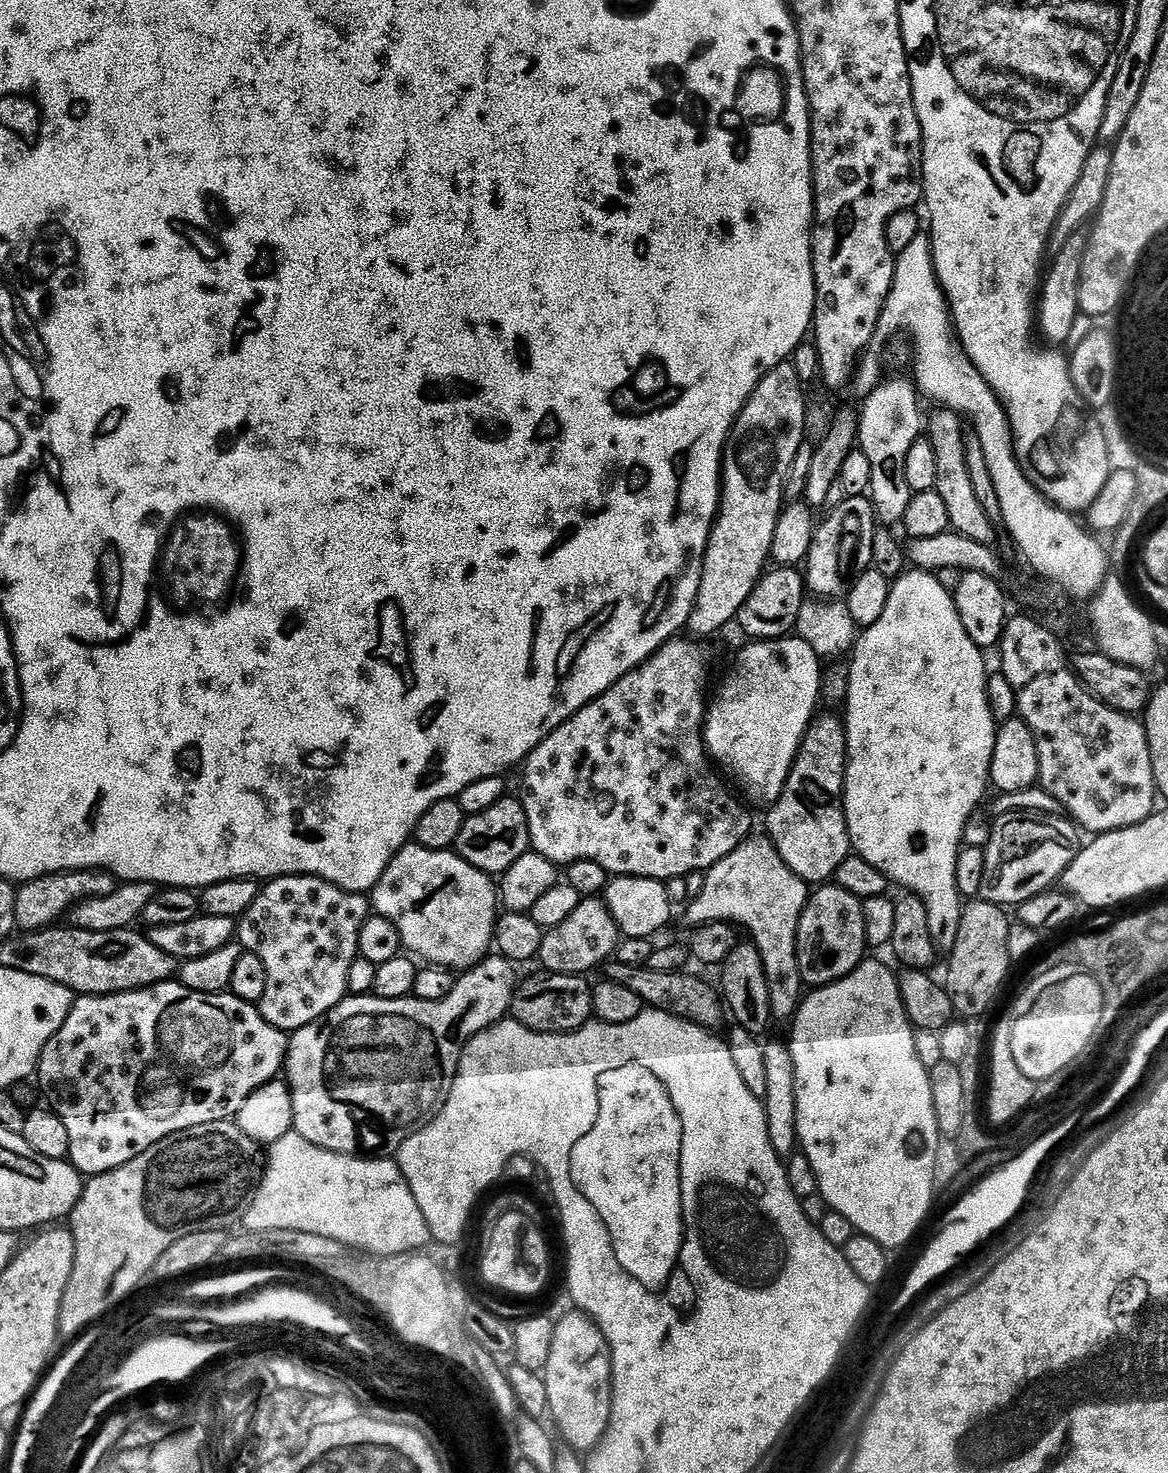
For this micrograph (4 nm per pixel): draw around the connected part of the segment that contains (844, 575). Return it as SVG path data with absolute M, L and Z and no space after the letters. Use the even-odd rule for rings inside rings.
M850 496L831 509L829 515L823 521L819 521L816 533L810 546L810 554L806 561L806 588L824 602L843 601L847 597L848 591L858 582L858 578L867 568L872 567L872 551L874 550L874 536L878 527L876 512L872 509L871 499L862 496Z

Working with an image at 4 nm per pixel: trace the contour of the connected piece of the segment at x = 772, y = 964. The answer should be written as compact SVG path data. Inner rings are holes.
M756 839L742 841L726 858L707 869L705 889L691 897L684 920L691 926L727 922L741 929L744 927L752 935L749 936L751 943L759 950L766 970L772 1019L788 1022L795 1017L806 995L796 947L798 922L808 904L810 888L786 862L782 862L782 854L778 854L771 839Z

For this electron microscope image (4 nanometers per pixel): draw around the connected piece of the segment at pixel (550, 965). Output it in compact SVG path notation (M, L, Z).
M600 898L581 899L580 905L574 910L570 918L561 922L558 926L547 929L542 938L542 946L538 957L538 964L541 964L545 973L554 976L584 976L591 968L599 969L601 966L613 959L616 954L616 947L621 942L620 927L614 922L608 905Z

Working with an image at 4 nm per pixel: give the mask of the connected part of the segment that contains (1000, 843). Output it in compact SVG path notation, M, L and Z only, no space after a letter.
M1004 818L999 821L997 828L991 829L988 845L984 848L986 858L986 874L982 874L982 890L979 899L1001 906L1019 906L1038 894L1049 891L1052 884L1061 879L1064 871L1074 862L1074 858L1080 853L1082 847L1081 833L1077 825L1071 819L1063 818L1026 818L1030 820L1012 820L1016 818Z

